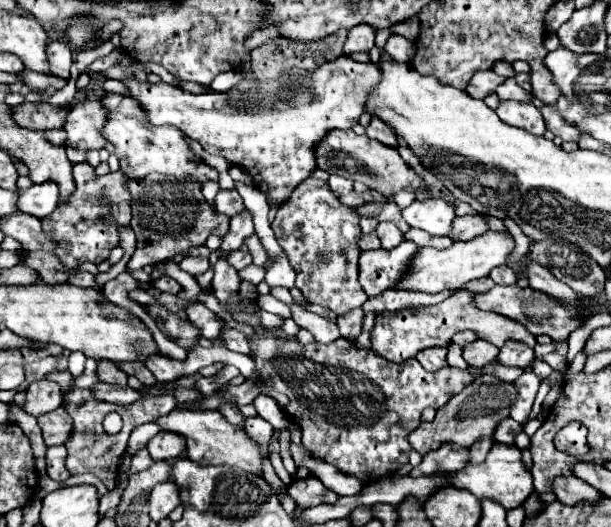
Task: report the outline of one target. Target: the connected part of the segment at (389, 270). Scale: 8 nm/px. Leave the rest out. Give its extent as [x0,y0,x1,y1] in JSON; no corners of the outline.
[358,241,418,299]

